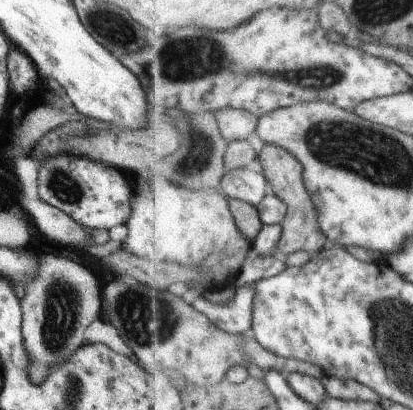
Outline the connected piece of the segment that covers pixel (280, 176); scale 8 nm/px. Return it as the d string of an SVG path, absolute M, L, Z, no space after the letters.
M268 144L262 148L259 161L271 185L272 192L287 205L287 216L281 223L282 237L278 243L277 251L280 258L287 257L290 253L307 251L312 255L314 252L323 250L326 245L326 235L320 229L320 217L317 207L314 205L304 181L304 166L288 149L278 145Z

